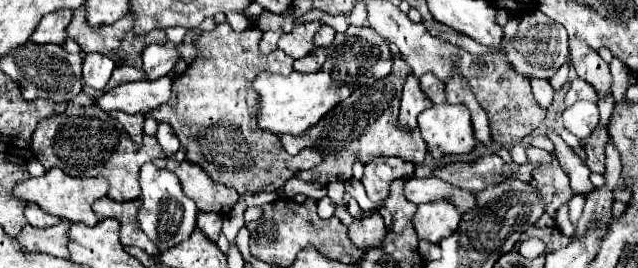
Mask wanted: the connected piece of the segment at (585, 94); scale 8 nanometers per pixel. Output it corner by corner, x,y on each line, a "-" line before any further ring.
577,78
577,80
571,82
571,88
569,88
567,96
565,96
565,106
575,104
577,100
597,102
597,92
595,92
595,88
593,88
591,84
587,84
585,80
581,80
581,78

